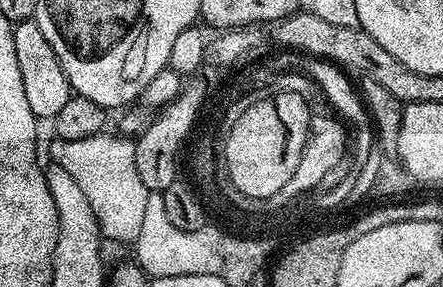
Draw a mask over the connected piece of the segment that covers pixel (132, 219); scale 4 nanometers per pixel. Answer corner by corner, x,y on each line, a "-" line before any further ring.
107,132
88,136
86,139
60,140
53,138
50,159
63,167
84,194
98,221
99,234
106,240
132,243
143,236
144,214
147,211
147,195
150,192
141,182
136,168
135,140
126,135

